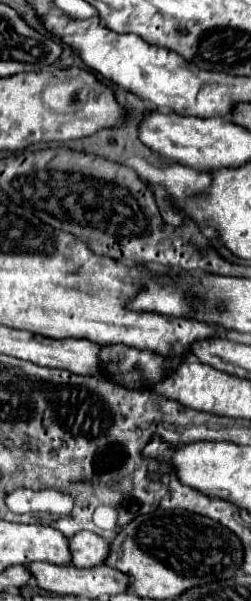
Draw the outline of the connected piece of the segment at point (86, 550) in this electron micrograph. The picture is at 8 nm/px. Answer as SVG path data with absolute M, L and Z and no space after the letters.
M79 531L69 539L69 551L75 567L101 565L107 557L109 545L91 531Z

